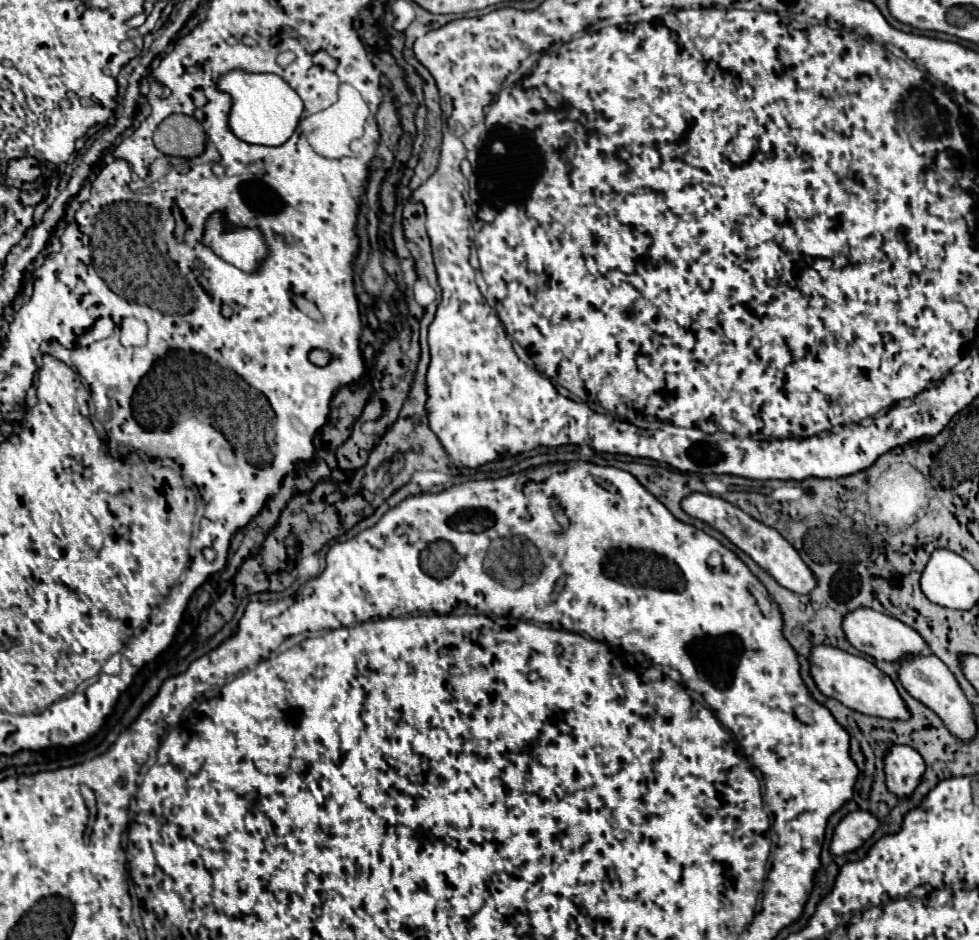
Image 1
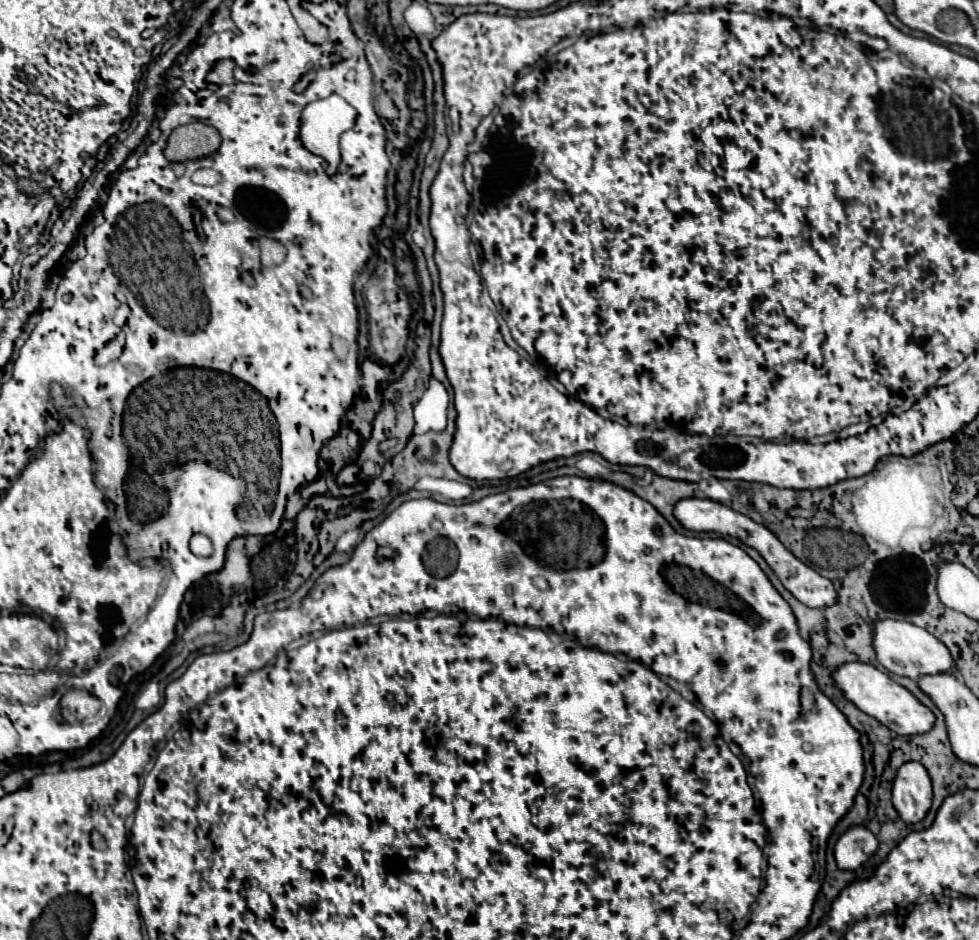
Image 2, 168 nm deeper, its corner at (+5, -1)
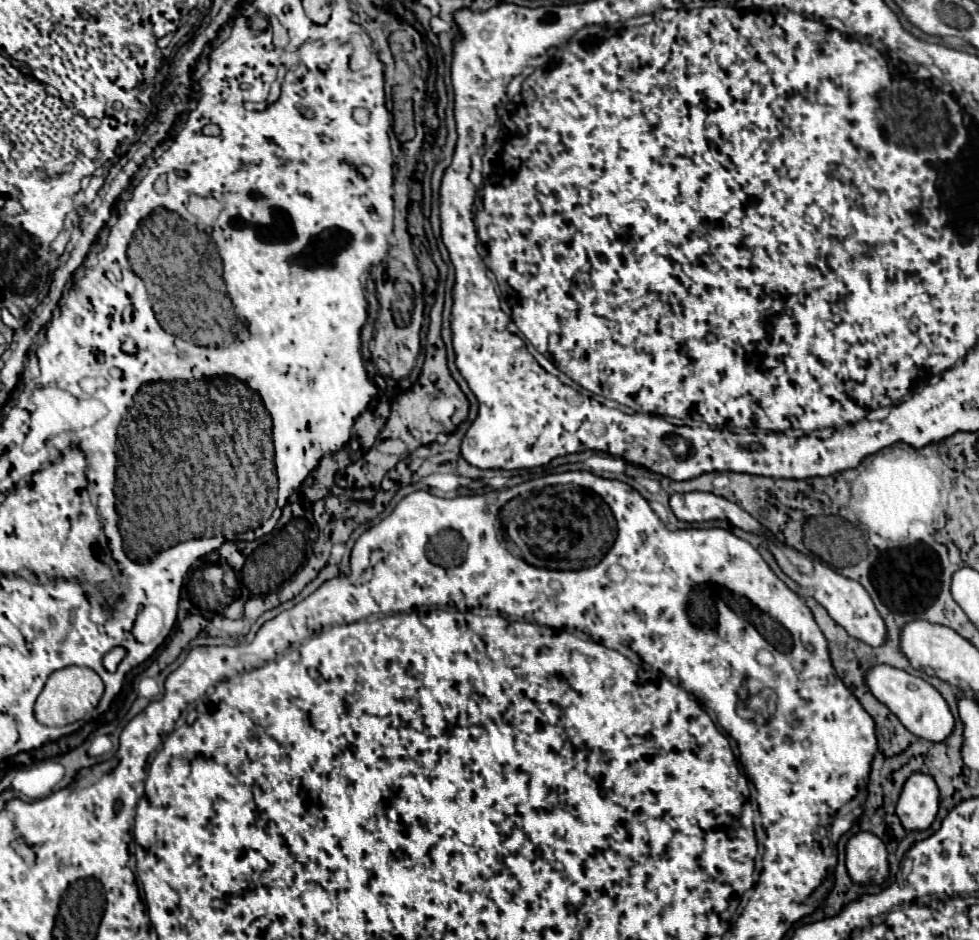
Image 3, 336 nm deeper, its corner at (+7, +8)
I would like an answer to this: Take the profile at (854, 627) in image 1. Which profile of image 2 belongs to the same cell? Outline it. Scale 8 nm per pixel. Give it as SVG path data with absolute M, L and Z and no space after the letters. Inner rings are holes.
M883 619L875 623L875 641L873 647L877 651L879 663L895 673L909 679L919 679L923 675L937 675L937 673L957 673L955 661L947 649L945 643L941 643L935 635L931 635L927 629L921 629L907 621L893 621Z

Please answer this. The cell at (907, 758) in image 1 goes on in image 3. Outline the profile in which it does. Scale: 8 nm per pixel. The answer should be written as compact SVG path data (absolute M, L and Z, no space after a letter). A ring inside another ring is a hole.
M913 772L901 790L897 816L907 830L925 830L935 820L939 808L937 784L929 774Z

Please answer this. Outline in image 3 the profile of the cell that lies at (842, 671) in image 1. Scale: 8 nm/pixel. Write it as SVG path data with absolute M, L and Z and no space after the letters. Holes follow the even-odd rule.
M877 664L877 666L871 666L865 672L863 680L865 680L865 686L869 688L869 692L881 704L885 704L901 720L901 724L909 732L913 732L915 736L931 740L931 742L941 742L951 734L953 724L955 724L953 714L951 714L947 702L943 700L943 696L929 682L925 682L923 678L911 676L911 674L907 674L903 670L897 670L893 666Z

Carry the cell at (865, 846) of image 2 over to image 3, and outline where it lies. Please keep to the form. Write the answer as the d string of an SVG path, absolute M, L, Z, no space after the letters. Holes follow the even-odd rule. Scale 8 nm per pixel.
M857 832L845 846L845 866L857 884L887 878L885 844L871 832Z

